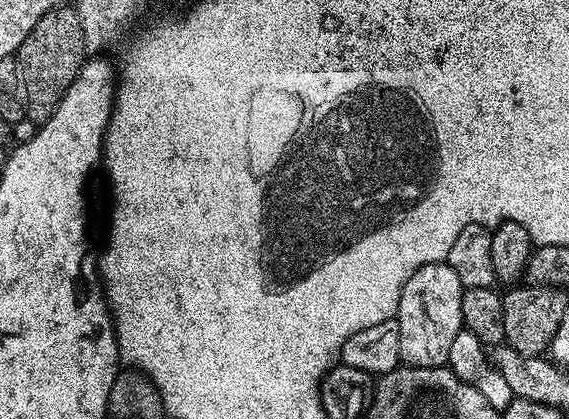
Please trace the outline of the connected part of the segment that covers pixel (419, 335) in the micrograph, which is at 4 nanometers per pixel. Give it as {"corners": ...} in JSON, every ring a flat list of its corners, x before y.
{"corners":[[446,263,423,265,406,279,395,315,400,332,400,359,414,367,447,366,454,335,464,328,462,319,462,295,464,284,458,279,454,267]]}

